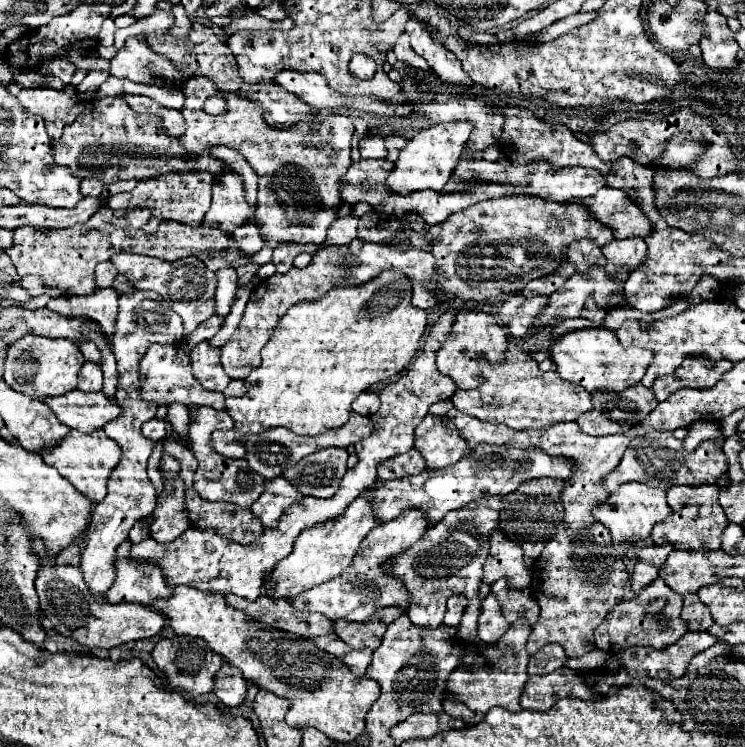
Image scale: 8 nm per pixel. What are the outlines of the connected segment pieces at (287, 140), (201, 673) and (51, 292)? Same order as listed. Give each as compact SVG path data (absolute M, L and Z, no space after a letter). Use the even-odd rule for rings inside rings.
M193 77L183 85L185 105L181 115L187 131L179 137L181 145L191 153L199 153L213 145L237 149L259 177L259 197L255 225L263 241L275 249L279 243L315 243L337 217L339 177L351 165L353 121L343 115L323 117L321 125L297 125L293 129L269 129L261 121L261 105L221 93L229 103L225 115L207 115L201 105L207 97L219 95L205 77Z
M173 637L173 639L161 639L153 649L153 661L159 667L159 671L165 673L169 687L179 687L191 697L205 695L213 689L213 677L217 669L223 665L221 655L213 653L205 641L193 639L193 637Z
M25 275L25 277L21 277L21 279L19 279L19 285L21 285L23 289L27 289L27 293L29 293L31 297L49 295L49 297L55 299L55 297L61 297L61 295L63 295L59 289L45 285L45 281L43 281L41 277L35 277L35 275Z

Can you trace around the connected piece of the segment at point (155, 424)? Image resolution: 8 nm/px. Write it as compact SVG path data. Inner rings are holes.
M153 418L143 425L141 431L145 437L157 441L167 436L168 428L166 422Z

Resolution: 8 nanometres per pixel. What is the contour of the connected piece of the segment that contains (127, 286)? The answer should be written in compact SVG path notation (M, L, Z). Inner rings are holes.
M117 275L117 277L115 277L115 281L113 281L113 289L115 289L119 295L137 291L137 287L135 287L135 285L125 277L125 275Z

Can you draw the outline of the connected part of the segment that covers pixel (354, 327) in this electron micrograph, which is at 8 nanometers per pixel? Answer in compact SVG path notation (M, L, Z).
M389 269L359 287L333 287L315 301L301 301L293 305L279 321L269 345L265 345L261 351L263 363L245 379L249 387L247 395L225 401L235 427L231 431L213 433L213 447L217 453L241 459L245 455L241 437L261 433L271 427L287 427L299 435L317 435L345 425L351 413L351 403L357 399L357 395L405 371L419 351L419 341L427 329L427 313L413 307L411 293L413 283L401 271Z

